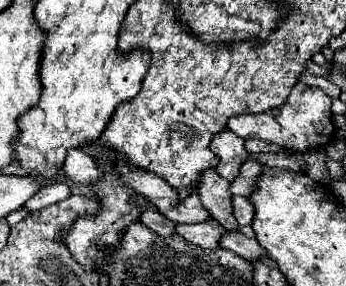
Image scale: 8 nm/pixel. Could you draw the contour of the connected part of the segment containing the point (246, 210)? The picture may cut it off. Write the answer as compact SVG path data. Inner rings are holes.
M232 197L232 211L240 225L250 225L250 221L254 217L254 209L252 209L248 197Z

